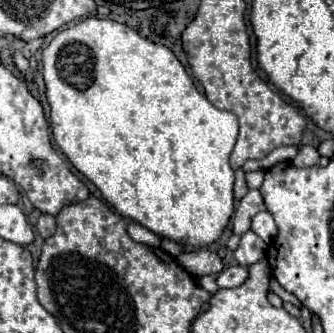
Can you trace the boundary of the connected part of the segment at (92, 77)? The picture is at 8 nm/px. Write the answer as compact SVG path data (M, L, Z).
M88 16L74 26L68 26L60 32L54 34L52 42L42 50L42 72L44 72L44 84L46 84L46 98L50 104L50 126L52 126L52 136L58 148L66 154L66 158L72 162L72 166L82 172L90 182L96 184L96 188L102 192L102 196L126 218L132 218L146 226L148 230L156 232L162 238L174 240L178 244L188 244L194 248L206 248L214 240L220 238L222 230L226 228L232 210L234 210L234 170L230 168L228 156L236 144L238 136L238 118L232 112L218 110L212 106L204 94L198 92L194 86L192 78L188 76L186 68L182 62L174 56L174 52L162 44L154 44L146 38L142 38L136 30L132 30L126 24L108 20L108 18L98 18L98 16Z

